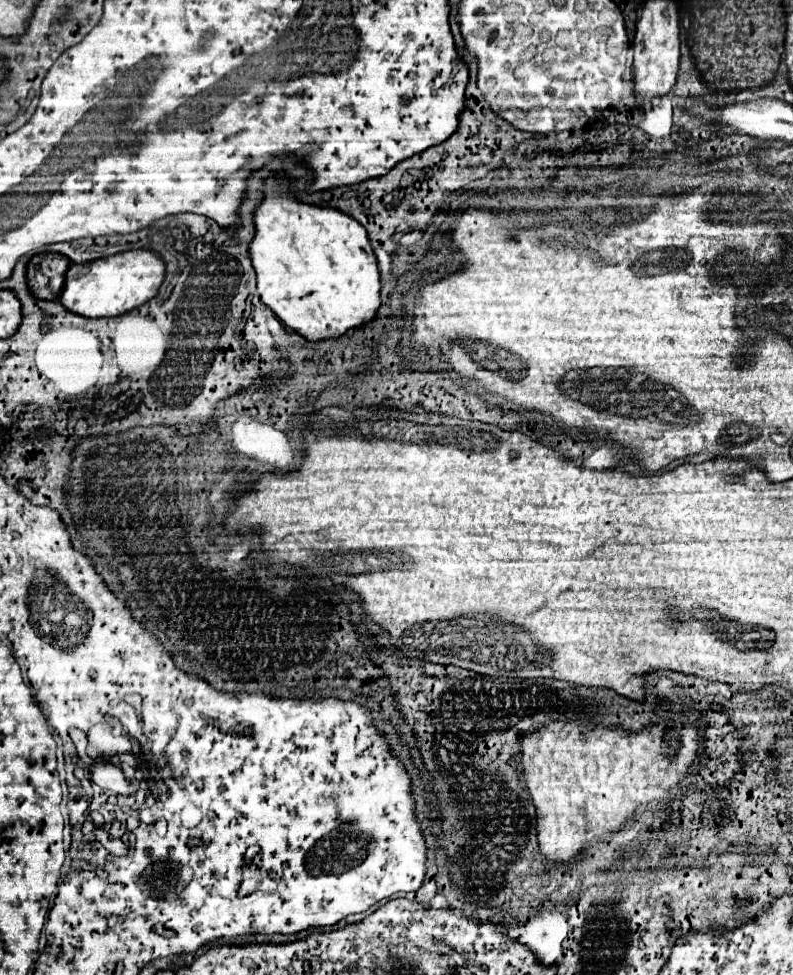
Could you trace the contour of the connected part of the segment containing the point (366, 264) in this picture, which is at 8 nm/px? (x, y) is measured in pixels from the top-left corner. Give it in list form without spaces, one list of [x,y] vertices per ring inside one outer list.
[[[271,173],[263,179],[263,199],[253,211],[255,235],[249,241],[249,257],[257,273],[257,293],[287,327],[303,337],[311,341],[339,337],[349,329],[371,321],[381,305],[377,259],[363,225],[337,209],[325,209],[299,201],[293,187],[295,181],[285,173]]]

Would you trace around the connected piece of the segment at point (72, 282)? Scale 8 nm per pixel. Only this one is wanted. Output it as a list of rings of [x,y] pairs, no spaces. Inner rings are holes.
[[[133,249],[95,259],[81,265],[71,265],[65,273],[65,289],[61,303],[83,317],[117,317],[143,303],[151,301],[165,277],[165,263],[153,249]]]

